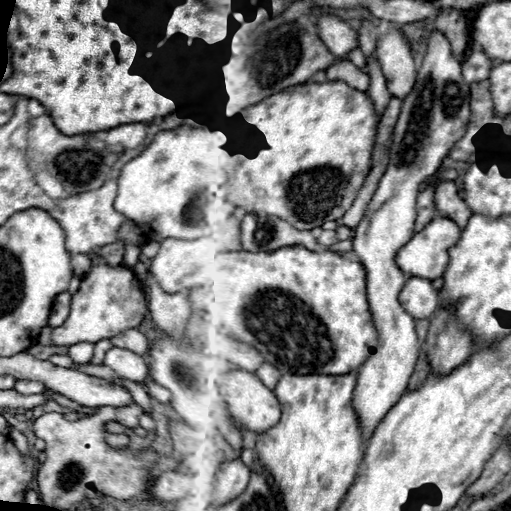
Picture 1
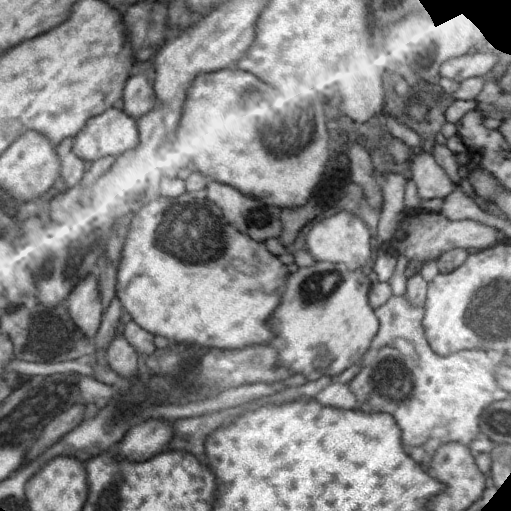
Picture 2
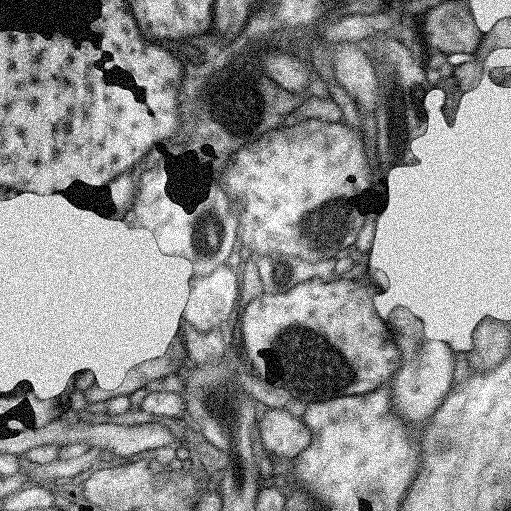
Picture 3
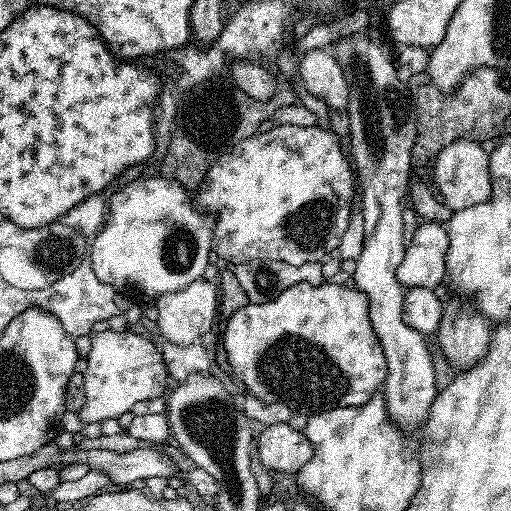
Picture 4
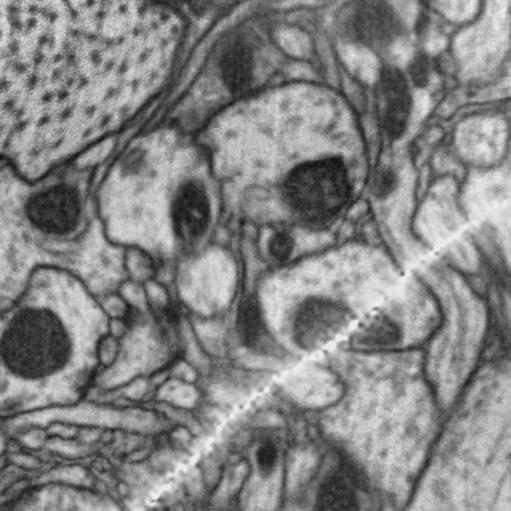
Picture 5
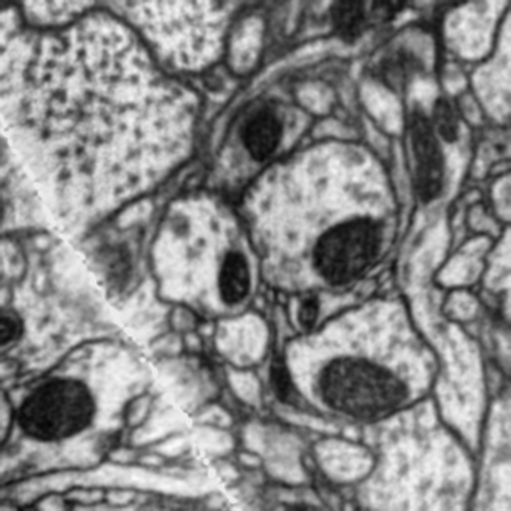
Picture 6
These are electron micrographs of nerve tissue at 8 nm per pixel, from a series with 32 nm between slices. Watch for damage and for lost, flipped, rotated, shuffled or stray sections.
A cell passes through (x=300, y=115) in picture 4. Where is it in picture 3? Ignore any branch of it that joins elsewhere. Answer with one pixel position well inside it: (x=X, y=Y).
(x=314, y=108)

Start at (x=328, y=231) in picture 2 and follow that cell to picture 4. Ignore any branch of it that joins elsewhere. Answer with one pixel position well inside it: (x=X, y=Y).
(x=184, y=316)

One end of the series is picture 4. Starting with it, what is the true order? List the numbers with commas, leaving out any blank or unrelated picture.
4, 3, 1, 6, 5, 2

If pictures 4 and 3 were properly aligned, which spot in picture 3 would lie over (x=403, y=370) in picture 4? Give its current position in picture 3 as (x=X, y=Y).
(x=418, y=363)

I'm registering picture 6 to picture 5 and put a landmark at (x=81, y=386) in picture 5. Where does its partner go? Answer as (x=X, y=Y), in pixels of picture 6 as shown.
(x=103, y=447)

